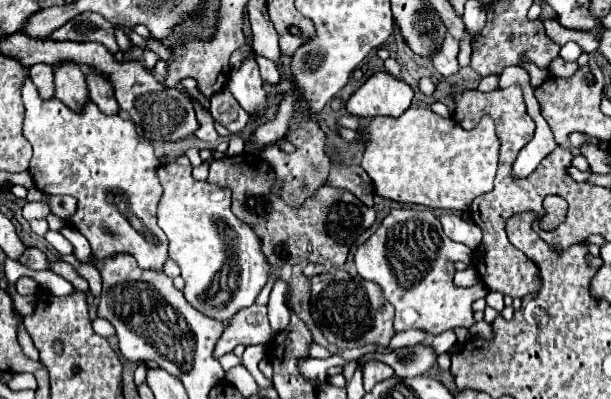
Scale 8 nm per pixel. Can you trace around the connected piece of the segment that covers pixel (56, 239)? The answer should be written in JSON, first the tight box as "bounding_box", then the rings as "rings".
{"bounding_box":[44,231,74,255],"rings":[[[48,231],[44,237],[46,237],[46,241],[48,241],[60,255],[72,255],[72,253],[74,253],[74,247],[70,245],[70,241],[64,239],[60,233]]]}

